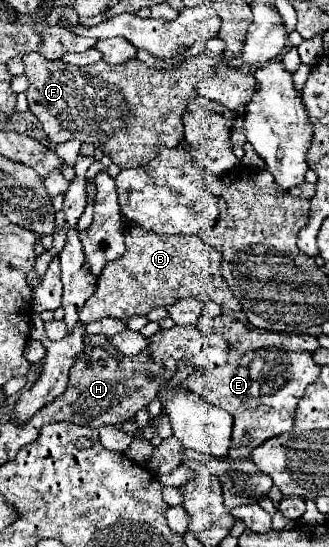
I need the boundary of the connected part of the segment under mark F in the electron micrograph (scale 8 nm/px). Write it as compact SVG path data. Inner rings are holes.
M203 50L187 56L179 68L157 72L137 58L119 66L99 60L79 68L61 60L49 62L35 52L23 56L25 76L29 80L29 110L41 122L47 140L51 144L67 140L97 144L121 170L145 166L151 158L159 156L161 146L175 148L175 144L181 144L183 114L187 112L187 104L199 98L195 86L203 78L215 76L219 62L221 56L209 56Z

